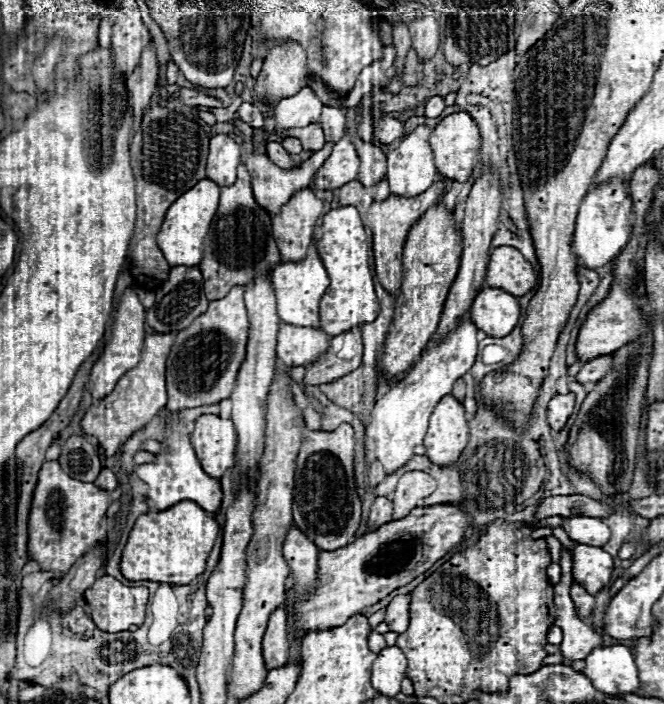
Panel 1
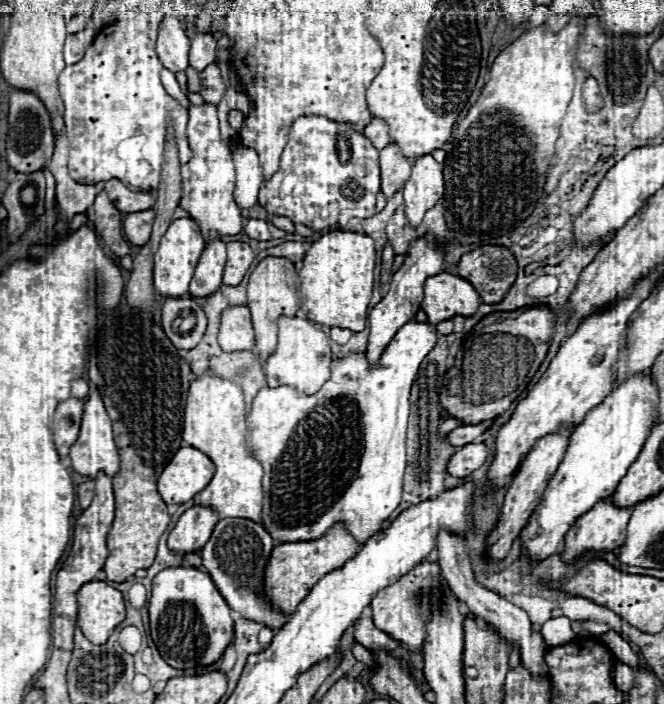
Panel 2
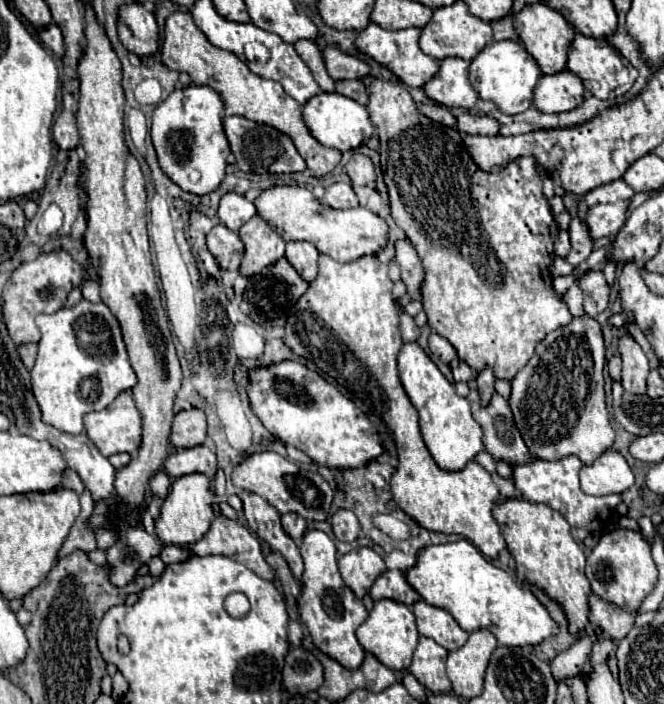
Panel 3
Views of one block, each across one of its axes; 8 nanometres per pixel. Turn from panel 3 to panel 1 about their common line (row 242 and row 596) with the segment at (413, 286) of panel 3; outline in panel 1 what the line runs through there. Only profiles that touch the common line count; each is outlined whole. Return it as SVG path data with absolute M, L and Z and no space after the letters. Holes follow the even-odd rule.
M402 594L402 596L396 596L388 608L386 608L386 624L390 626L392 632L406 632L408 628L408 612L410 612L410 594Z

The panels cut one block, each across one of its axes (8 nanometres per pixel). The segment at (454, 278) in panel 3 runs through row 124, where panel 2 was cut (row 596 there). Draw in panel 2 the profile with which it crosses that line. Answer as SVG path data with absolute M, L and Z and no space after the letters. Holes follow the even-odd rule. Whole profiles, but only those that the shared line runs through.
M426 560L422 564L418 564L416 568L412 568L406 576L402 576L402 580L398 580L392 586L386 586L384 590L380 590L370 606L374 610L374 624L388 632L394 640L402 642L404 648L408 648L410 652L422 654L422 644L426 638L426 620L430 620L430 612L428 608L434 608L434 604L440 604L442 600L442 576L440 576L440 566L438 562Z

